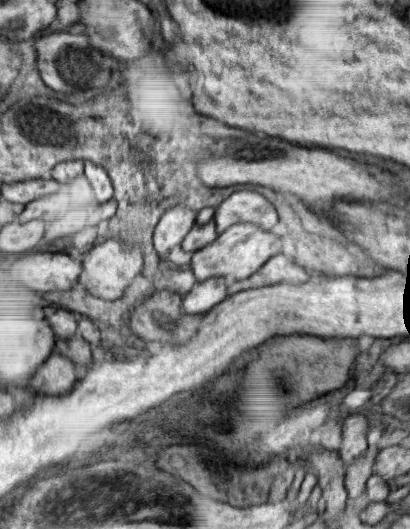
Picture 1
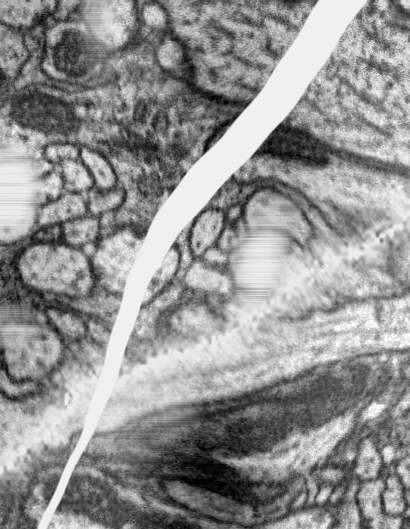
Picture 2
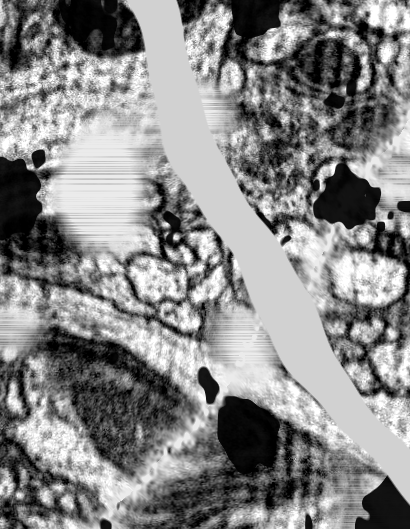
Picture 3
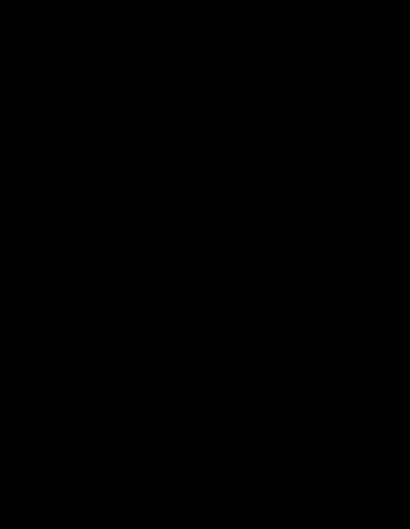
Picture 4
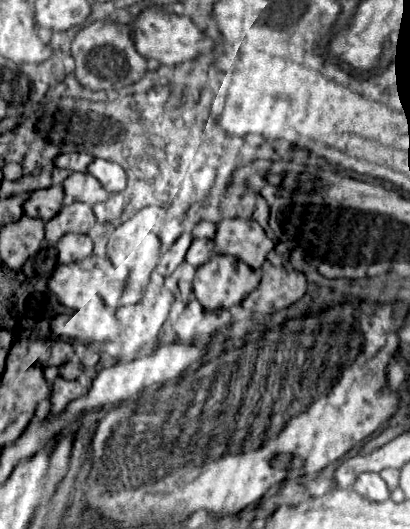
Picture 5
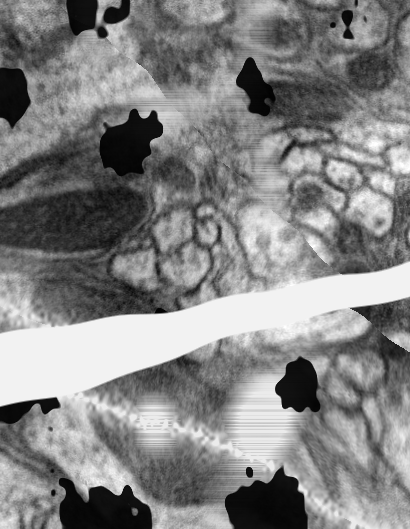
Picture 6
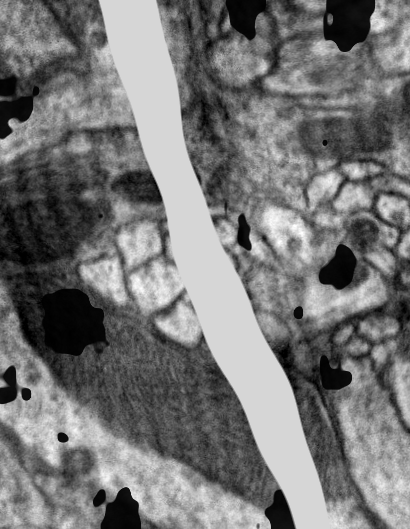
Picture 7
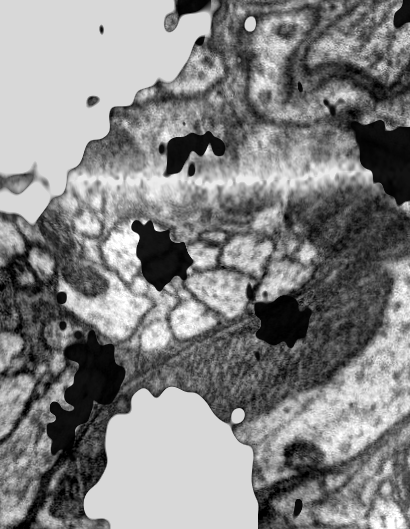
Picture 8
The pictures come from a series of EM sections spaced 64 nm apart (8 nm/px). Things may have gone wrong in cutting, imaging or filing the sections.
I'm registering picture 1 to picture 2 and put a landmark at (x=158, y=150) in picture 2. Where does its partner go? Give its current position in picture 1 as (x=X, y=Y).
(x=154, y=162)

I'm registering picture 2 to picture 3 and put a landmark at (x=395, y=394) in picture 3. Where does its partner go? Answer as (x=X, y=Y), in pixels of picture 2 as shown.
(x=40, y=391)

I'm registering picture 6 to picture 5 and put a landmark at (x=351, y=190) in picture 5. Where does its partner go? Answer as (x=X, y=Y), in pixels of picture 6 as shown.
(x=62, y=177)

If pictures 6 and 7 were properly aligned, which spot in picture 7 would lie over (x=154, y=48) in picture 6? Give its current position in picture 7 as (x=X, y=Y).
(x=205, y=98)

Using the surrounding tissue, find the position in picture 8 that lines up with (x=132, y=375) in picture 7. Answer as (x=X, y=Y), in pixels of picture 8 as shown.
(x=242, y=371)

